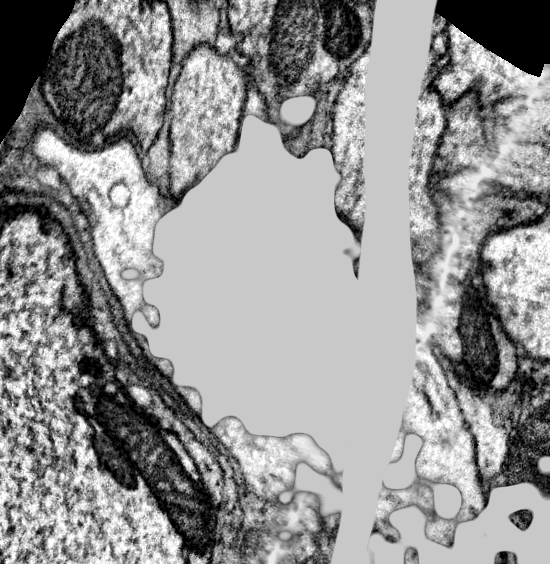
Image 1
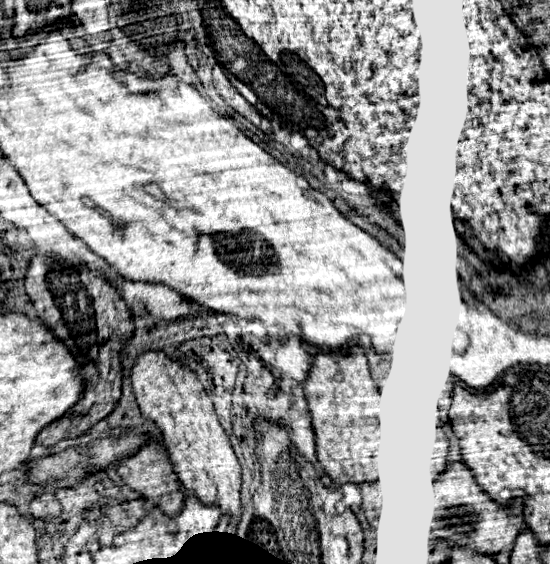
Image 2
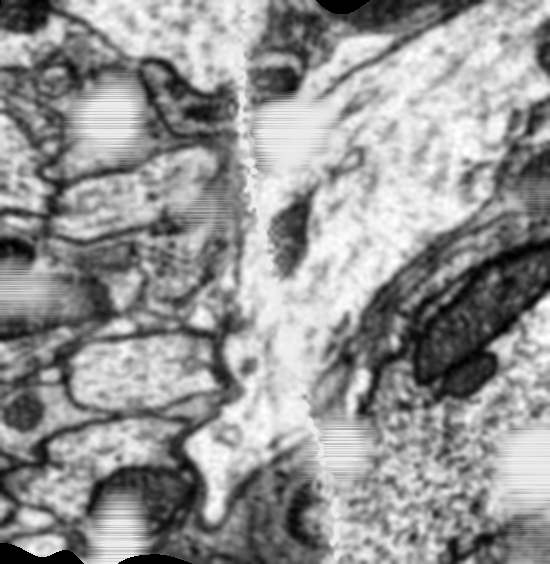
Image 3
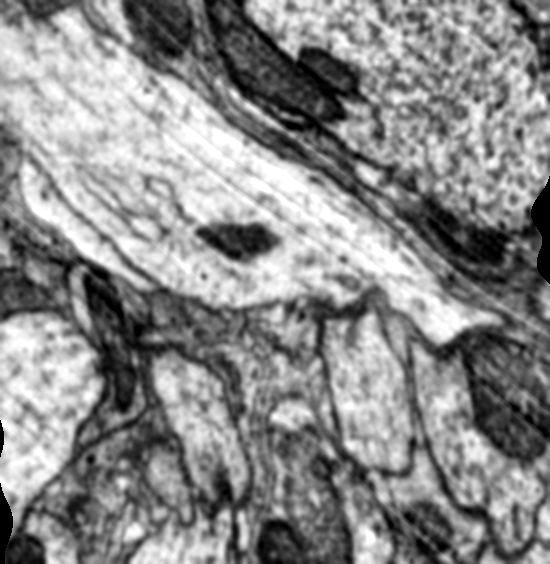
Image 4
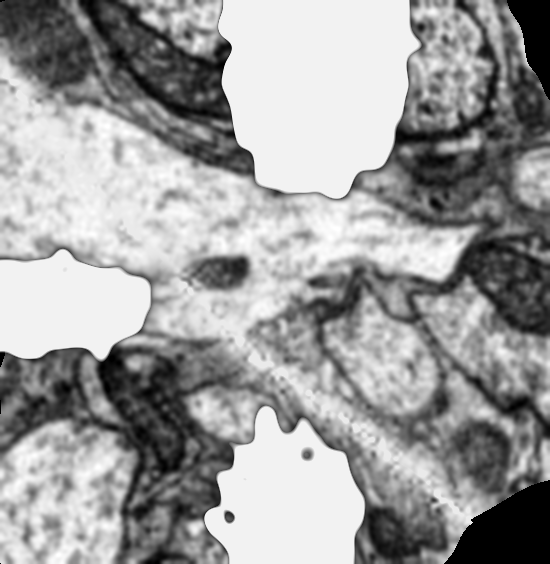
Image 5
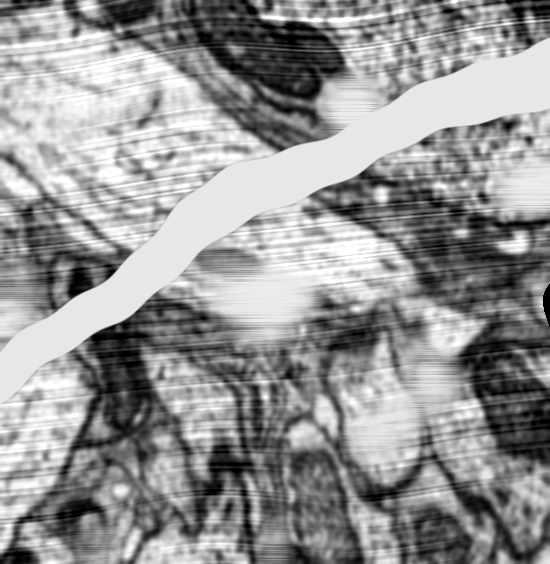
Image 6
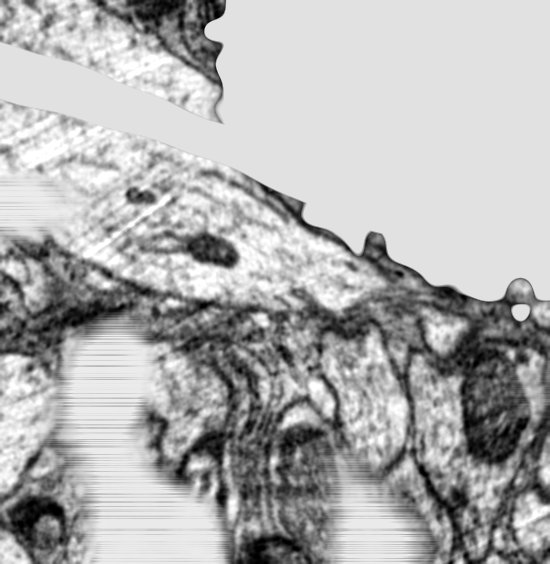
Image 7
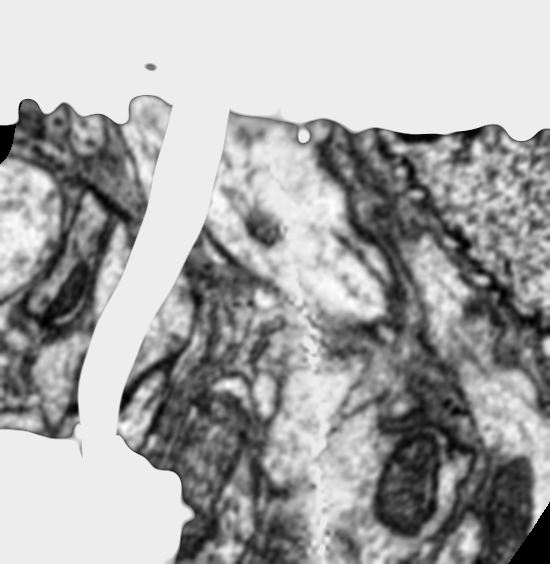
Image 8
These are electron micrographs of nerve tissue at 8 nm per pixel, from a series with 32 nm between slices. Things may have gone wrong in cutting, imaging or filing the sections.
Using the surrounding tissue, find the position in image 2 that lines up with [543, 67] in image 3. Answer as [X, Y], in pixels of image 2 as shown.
[33, 45]

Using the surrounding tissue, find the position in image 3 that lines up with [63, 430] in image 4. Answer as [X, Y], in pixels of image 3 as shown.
[167, 44]

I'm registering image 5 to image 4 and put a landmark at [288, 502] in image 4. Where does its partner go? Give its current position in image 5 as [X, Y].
[380, 488]

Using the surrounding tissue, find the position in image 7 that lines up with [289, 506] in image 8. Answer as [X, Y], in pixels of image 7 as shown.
[393, 475]

